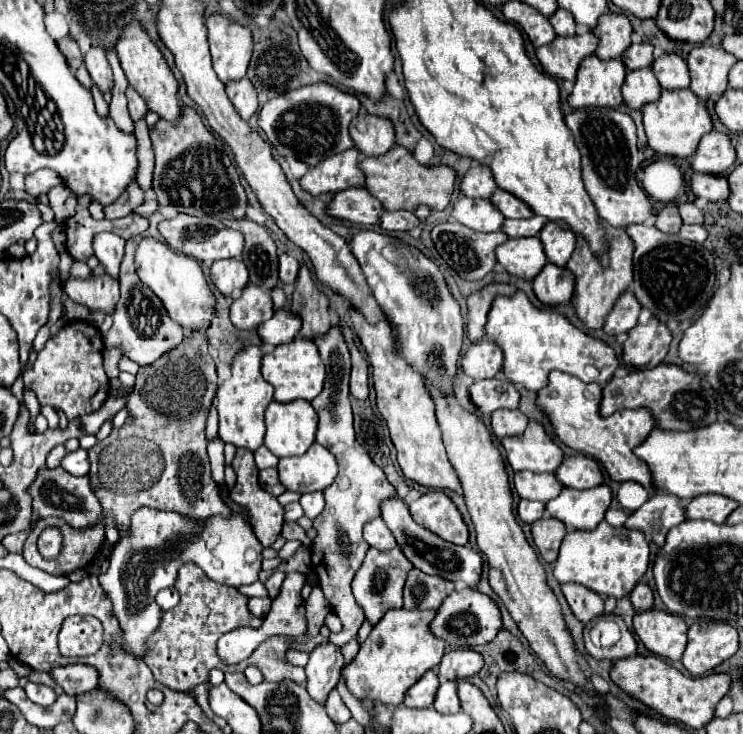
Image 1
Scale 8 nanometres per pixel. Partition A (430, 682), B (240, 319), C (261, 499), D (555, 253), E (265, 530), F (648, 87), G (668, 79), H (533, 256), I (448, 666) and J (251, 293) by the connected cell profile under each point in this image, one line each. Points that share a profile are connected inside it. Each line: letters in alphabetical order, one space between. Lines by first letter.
A
B J
C E
D
F
G
H
I

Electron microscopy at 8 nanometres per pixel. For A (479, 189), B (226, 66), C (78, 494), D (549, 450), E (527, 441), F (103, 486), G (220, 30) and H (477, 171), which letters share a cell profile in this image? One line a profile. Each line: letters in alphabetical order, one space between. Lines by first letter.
A H
B G
C
D E
F

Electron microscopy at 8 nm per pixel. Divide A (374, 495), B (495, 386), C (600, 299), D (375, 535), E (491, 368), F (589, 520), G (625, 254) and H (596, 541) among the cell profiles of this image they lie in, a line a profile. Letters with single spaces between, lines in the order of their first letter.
A
B
C G
D
E
F
H

